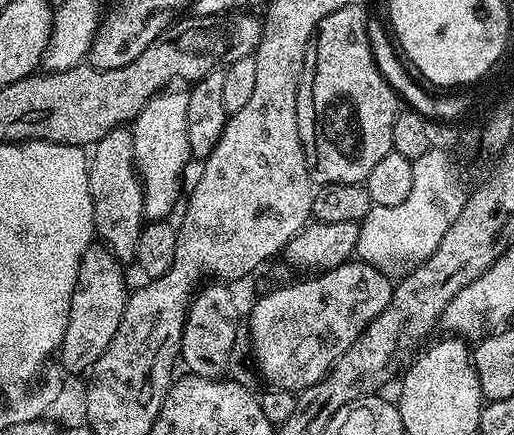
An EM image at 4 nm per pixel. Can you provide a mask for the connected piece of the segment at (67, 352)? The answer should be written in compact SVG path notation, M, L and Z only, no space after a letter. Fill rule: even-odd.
M93 244L84 252L74 295L70 299L66 335L58 350L58 358L70 372L87 374L106 347L110 347L110 339L114 339L118 323L122 323L130 296L130 285L124 282L124 269L122 262L103 244Z

